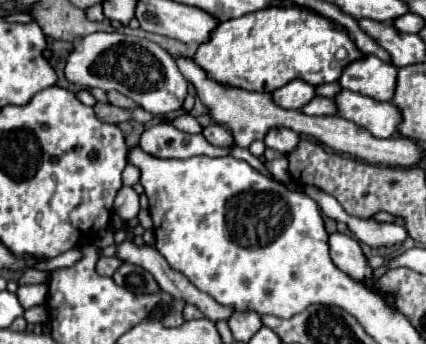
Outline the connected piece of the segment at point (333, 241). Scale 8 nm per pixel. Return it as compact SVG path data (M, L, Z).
M329 234L329 256L341 272L349 274L357 282L365 282L371 274L371 268L359 248L359 242L347 234Z

